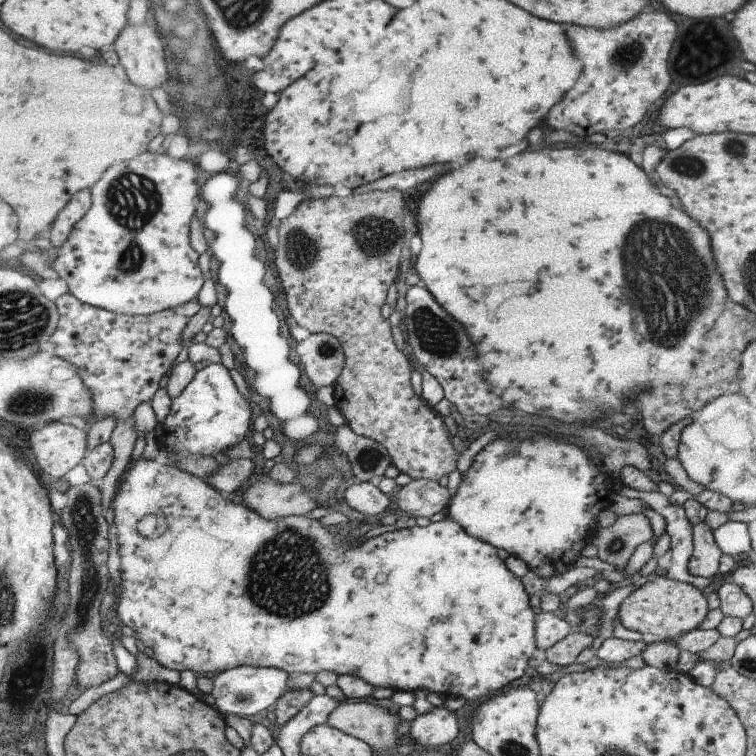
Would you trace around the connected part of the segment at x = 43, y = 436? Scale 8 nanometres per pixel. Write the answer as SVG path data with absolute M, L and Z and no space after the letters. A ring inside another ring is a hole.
M54 422L33 430L30 446L36 463L50 479L65 477L85 458L87 428Z

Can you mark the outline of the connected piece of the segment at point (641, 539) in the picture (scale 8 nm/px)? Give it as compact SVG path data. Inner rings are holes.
M644 513L619 516L610 527L597 528L595 538L591 540L597 549L597 560L602 565L616 568L618 571L627 566L627 562L635 554L638 546L654 541L651 520Z

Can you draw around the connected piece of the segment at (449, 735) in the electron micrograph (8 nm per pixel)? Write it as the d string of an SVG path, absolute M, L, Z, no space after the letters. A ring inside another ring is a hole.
M445 706L433 707L429 712L419 715L411 722L409 738L424 747L447 747L461 731L455 711Z

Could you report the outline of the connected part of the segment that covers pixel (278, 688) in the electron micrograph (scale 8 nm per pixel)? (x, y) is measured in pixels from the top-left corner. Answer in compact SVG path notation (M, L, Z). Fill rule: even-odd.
M243 665L220 672L213 678L212 695L218 704L217 710L227 715L255 716L273 704L288 691L290 686L289 674L277 667L258 667Z

